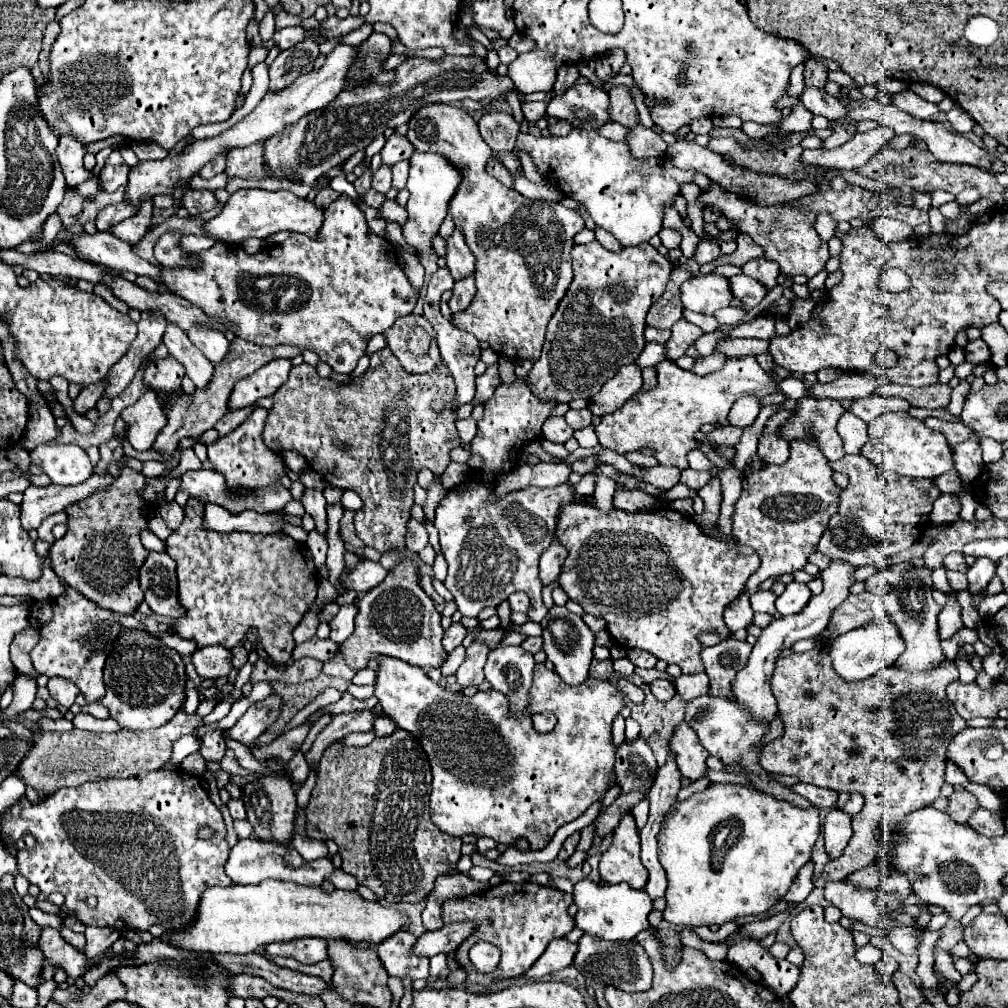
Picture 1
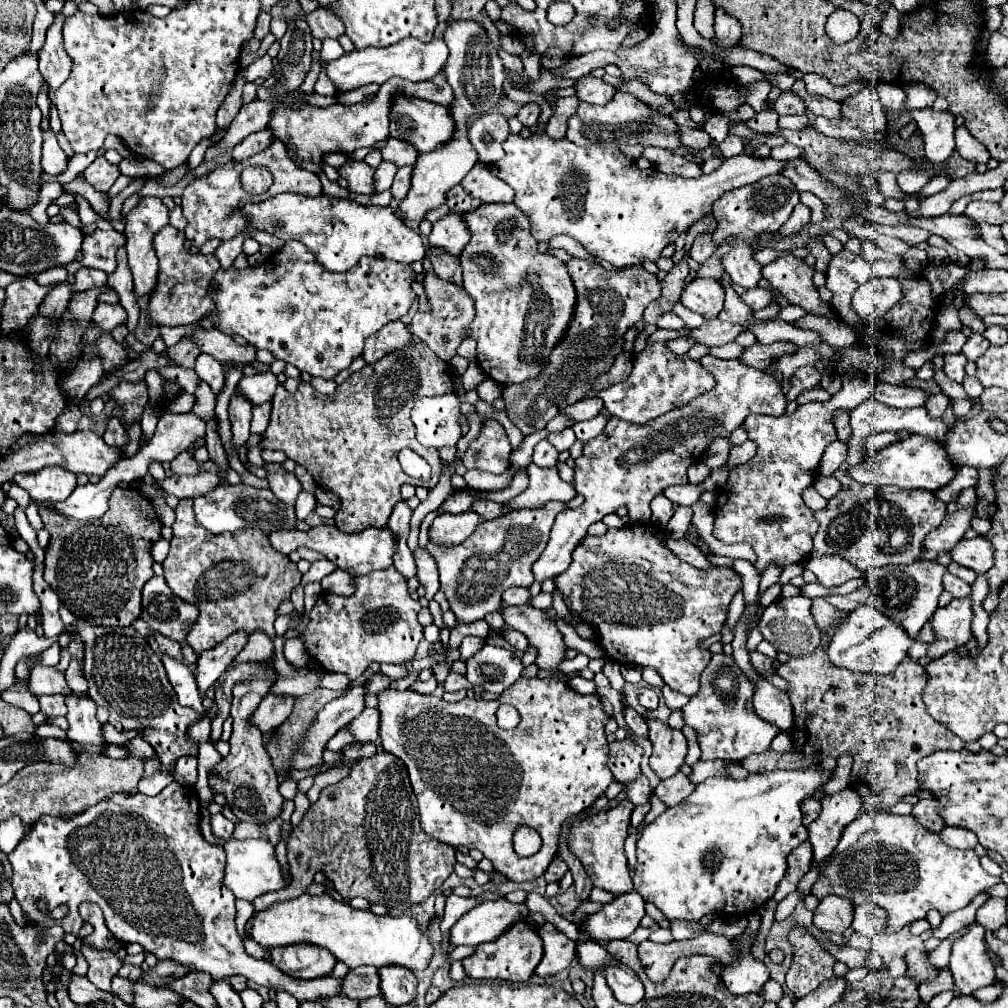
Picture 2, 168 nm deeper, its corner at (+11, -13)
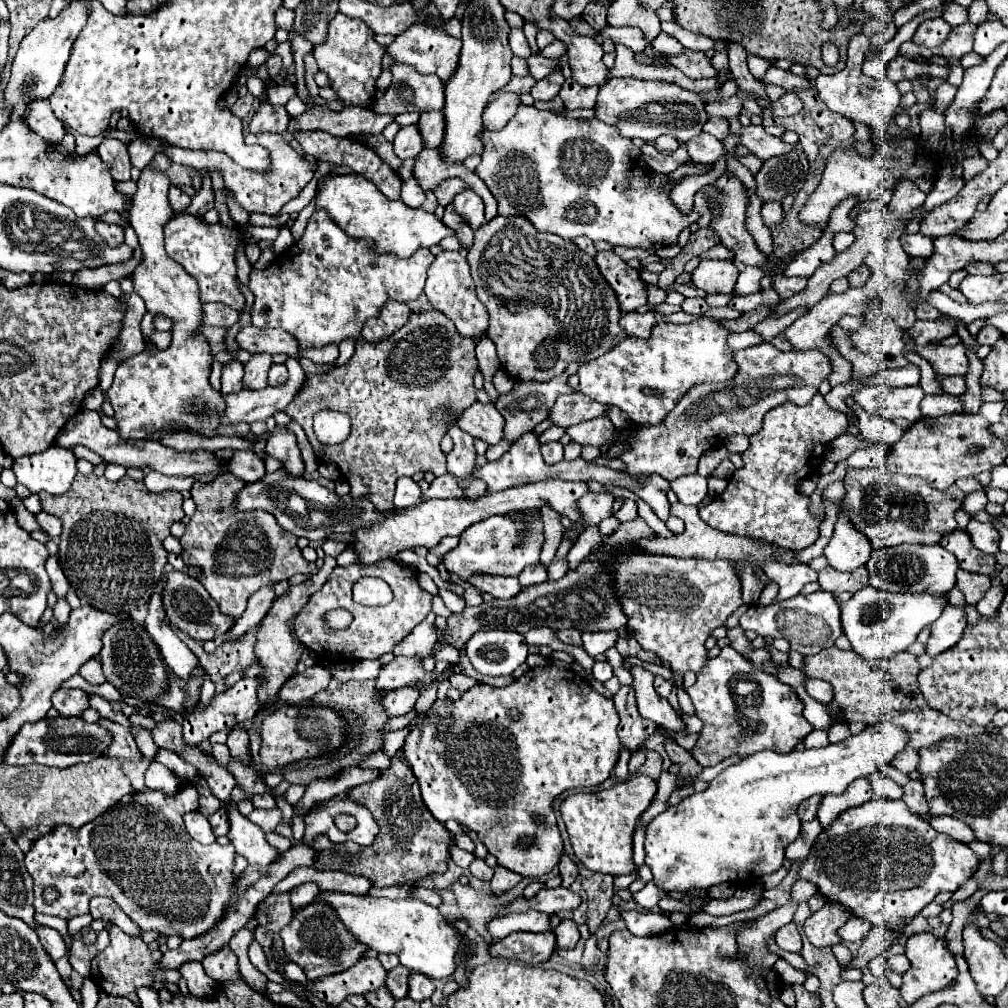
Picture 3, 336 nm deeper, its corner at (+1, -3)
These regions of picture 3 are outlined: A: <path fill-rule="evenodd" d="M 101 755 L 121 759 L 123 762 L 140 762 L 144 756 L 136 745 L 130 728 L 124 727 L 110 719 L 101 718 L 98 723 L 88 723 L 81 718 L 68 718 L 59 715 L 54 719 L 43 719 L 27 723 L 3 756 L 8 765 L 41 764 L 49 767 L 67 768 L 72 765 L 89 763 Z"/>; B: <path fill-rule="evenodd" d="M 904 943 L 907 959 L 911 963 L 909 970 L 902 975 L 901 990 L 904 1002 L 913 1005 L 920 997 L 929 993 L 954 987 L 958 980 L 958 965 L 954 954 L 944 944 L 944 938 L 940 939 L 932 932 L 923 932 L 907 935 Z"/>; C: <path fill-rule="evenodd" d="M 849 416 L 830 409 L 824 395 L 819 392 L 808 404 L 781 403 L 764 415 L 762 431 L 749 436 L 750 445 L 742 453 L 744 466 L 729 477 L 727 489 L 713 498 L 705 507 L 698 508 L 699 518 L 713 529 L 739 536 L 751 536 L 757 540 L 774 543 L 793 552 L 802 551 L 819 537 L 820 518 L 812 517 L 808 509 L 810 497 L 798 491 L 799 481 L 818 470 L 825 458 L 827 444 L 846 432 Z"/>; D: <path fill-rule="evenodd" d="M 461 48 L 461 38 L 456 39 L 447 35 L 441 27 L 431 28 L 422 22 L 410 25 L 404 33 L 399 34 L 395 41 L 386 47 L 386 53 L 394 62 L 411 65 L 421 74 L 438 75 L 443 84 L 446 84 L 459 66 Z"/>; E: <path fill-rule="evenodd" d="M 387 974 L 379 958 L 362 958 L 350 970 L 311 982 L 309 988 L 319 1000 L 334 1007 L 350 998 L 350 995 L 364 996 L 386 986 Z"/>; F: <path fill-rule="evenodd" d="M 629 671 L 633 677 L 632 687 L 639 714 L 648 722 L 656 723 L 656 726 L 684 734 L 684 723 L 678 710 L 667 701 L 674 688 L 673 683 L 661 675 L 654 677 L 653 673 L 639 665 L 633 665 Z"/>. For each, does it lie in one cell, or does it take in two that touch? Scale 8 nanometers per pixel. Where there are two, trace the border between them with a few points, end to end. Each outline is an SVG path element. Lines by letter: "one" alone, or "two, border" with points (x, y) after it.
A: two, border (98, 722), (101, 726), (106, 727), (113, 736), (113, 740), (105, 751), (106, 754)
B: one
C: one
D: one
E: one
F: two, border (654, 677), (653, 686), (655, 690), (666, 698)

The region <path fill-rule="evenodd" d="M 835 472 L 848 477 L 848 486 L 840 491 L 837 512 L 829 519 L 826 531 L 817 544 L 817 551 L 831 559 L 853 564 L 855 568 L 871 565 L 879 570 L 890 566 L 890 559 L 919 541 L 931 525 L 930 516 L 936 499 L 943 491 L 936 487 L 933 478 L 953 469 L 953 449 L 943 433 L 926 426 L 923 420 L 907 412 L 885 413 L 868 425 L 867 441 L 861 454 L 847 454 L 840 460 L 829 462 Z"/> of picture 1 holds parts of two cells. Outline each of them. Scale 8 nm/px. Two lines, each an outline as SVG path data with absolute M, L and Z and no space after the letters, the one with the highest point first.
M889 412L873 420L868 425L867 441L861 453L876 468L916 479L938 478L953 469L953 449L943 433L928 428L923 420L907 412Z
M847 454L840 460L829 462L835 472L844 473L848 477L848 486L840 491L837 512L829 519L826 531L823 532L817 544L817 551L831 559L839 559L853 564L855 568L871 565L879 570L890 566L890 559L895 554L903 552L919 541L931 525L930 516L936 499L943 491L936 487L933 479L916 479L916 477L901 476L876 468L861 454Z

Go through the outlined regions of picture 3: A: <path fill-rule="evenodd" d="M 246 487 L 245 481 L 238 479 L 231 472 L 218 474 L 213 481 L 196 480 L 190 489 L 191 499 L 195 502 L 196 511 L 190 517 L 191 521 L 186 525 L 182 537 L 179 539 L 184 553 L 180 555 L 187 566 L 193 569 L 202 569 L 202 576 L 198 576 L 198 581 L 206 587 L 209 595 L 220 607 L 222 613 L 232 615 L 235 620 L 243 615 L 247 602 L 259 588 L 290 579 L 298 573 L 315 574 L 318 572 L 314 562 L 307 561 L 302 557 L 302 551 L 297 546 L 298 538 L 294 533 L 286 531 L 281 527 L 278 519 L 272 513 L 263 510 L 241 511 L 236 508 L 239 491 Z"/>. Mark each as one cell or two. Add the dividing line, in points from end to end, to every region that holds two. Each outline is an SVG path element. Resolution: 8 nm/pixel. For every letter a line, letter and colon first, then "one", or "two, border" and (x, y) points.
A: one

